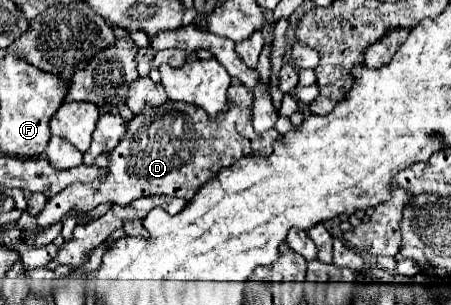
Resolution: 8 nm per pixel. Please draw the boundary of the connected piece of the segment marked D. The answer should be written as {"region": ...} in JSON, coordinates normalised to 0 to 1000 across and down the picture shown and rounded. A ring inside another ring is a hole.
{"region":[[[525,275],[508,289],[508,354],[486,367],[477,387],[459,380],[441,348],[379,328],[344,361],[299,374],[264,472],[233,498],[242,518],[237,577],[193,603],[166,597],[149,623],[109,649],[104,675],[82,708],[78,761],[135,728],[157,689],[197,695],[224,662],[282,669],[299,649],[339,636],[424,656],[424,643],[490,551],[512,544],[539,511],[583,505],[583,479],[601,485],[601,466],[583,466],[583,452],[561,426],[559,351],[561,305]],[[521,452],[530,452],[530,466],[521,466]]]}

